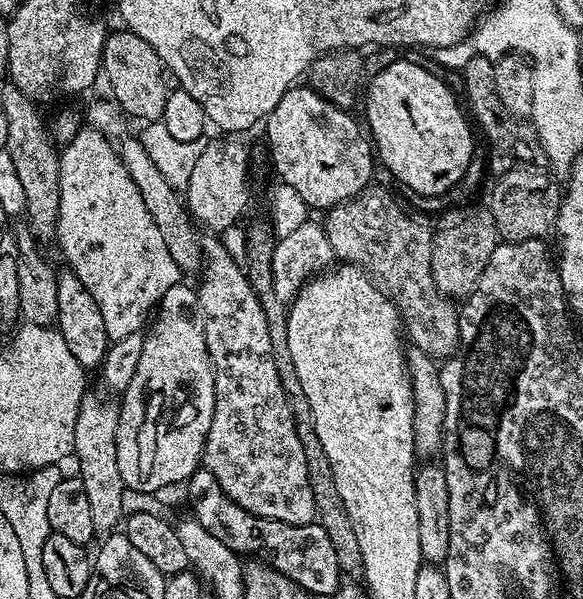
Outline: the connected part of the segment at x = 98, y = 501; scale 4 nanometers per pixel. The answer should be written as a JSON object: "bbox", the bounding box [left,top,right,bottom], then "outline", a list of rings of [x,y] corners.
{"bbox":[74,389,125,533],"outline":[[[92,389],[85,390],[84,399],[80,402],[78,425],[74,429],[74,459],[80,462],[78,478],[84,482],[86,497],[90,500],[90,514],[94,517],[94,529],[97,533],[108,533],[112,527],[121,522],[122,493],[125,491],[124,482],[118,473],[118,421],[120,412],[117,404],[103,399]]]}

